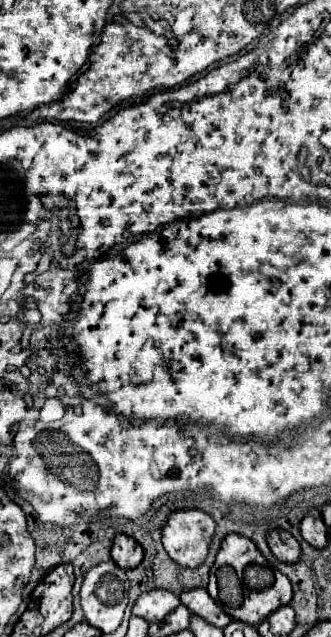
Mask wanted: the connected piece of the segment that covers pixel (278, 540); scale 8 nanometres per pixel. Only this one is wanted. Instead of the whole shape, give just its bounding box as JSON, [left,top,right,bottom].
[267,528,301,564]

